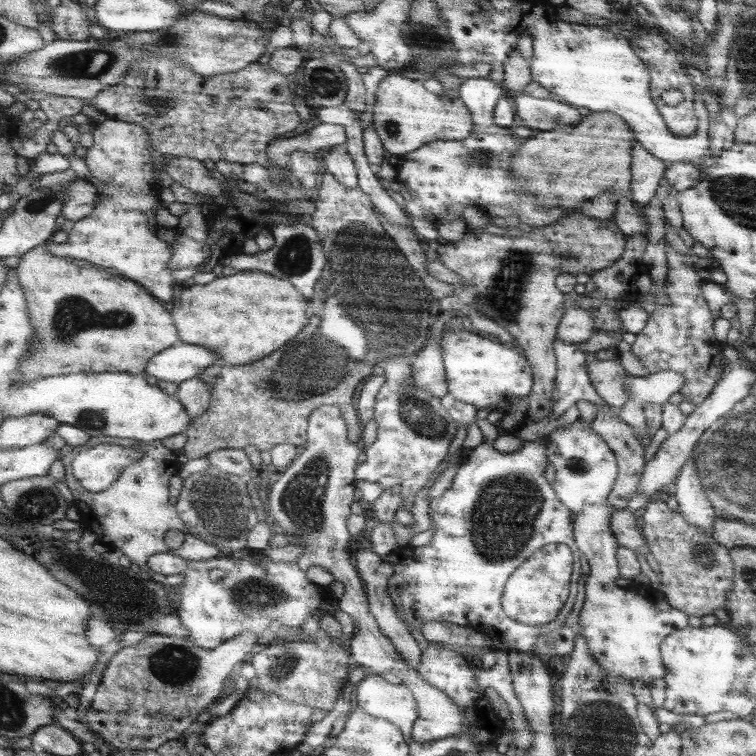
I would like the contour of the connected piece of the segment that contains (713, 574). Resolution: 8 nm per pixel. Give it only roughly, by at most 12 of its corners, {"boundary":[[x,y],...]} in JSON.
{"boundary":[[664,499],[647,501],[643,540],[673,610],[723,608],[726,548]]}

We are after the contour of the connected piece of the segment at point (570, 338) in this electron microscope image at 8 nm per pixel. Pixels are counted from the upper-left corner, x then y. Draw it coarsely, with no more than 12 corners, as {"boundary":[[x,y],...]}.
{"boundary":[[575,306],[561,315],[556,336],[578,346],[594,333],[592,316]]}

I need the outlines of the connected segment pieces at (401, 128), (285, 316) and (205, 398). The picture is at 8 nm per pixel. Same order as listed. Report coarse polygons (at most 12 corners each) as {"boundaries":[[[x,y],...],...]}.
{"boundaries":[[[390,71],[372,126],[387,156],[469,137],[457,95]],[[243,271],[186,288],[181,342],[261,361],[309,322],[287,279]],[[193,378],[179,385],[177,400],[192,418],[211,405],[211,388]]]}

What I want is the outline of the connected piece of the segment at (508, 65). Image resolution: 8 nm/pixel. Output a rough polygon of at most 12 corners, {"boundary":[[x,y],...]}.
{"boundary":[[513,49],[502,62],[505,95],[517,96],[532,80],[528,63]]}

